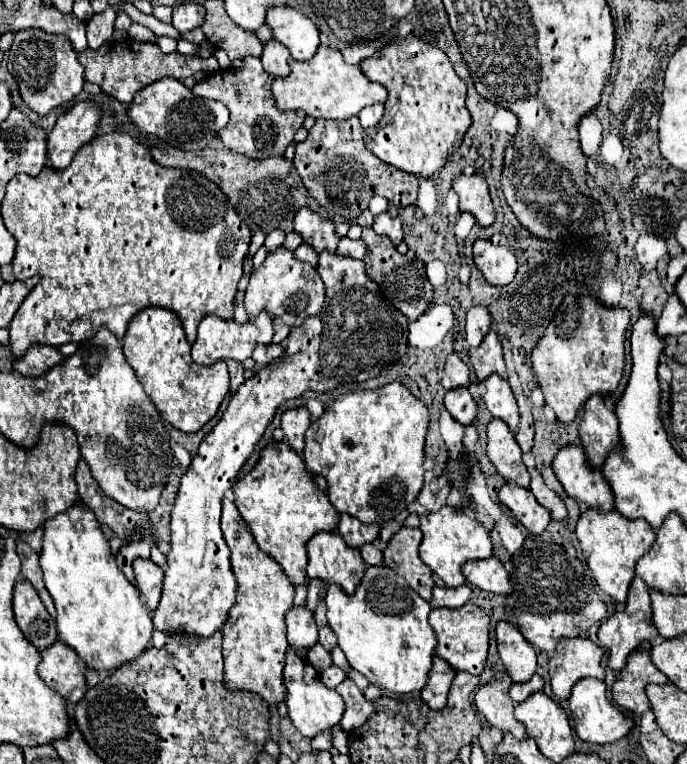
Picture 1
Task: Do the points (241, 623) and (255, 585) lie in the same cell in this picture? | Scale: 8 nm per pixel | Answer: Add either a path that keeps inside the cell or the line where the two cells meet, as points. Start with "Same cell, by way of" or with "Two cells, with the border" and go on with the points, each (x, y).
Same cell, by way of (265, 610)

